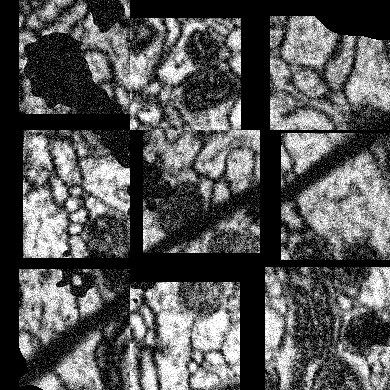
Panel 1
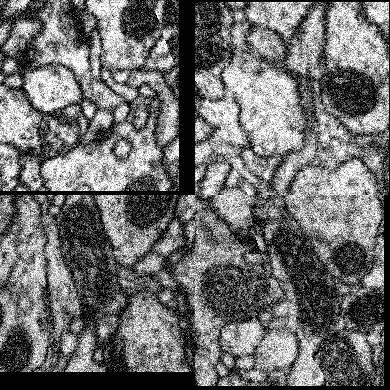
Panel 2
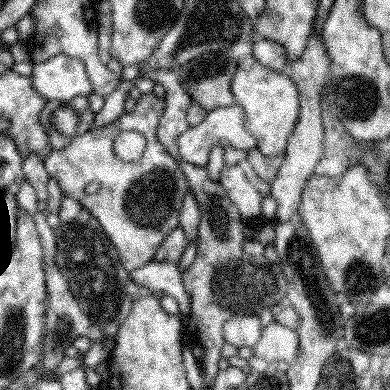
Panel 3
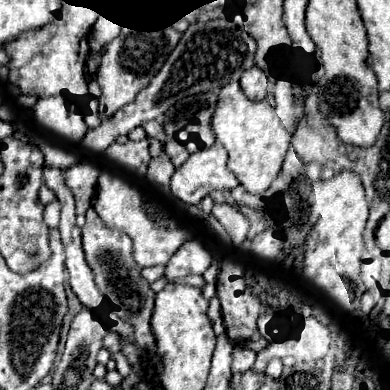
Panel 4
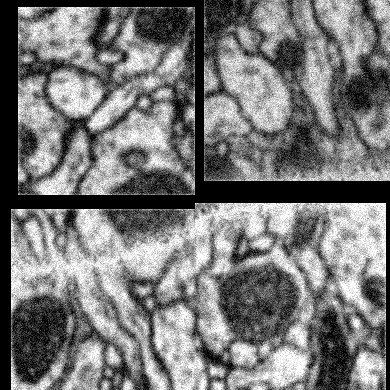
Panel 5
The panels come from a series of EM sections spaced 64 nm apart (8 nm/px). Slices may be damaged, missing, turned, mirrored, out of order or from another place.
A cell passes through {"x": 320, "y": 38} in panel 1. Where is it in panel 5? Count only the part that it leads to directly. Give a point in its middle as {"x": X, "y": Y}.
{"x": 282, "y": 43}

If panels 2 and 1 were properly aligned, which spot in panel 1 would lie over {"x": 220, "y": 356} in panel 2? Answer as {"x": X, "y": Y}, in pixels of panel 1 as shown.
{"x": 191, "y": 357}

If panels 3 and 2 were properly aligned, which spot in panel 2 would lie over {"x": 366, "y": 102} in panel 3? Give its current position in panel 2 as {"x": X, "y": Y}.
{"x": 365, "y": 99}

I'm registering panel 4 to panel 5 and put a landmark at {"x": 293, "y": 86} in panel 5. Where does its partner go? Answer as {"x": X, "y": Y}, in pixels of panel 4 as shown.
{"x": 277, "y": 96}

